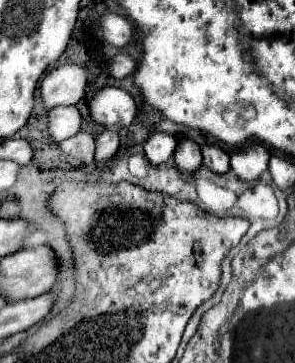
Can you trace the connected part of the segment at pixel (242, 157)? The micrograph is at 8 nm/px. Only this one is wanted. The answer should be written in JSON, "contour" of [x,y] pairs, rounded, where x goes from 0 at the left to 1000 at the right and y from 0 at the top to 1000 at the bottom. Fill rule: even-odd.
{"contour":[[[878,394],[837,410],[810,410],[783,427],[783,471],[817,499],[864,499],[905,466],[912,433],[912,416]]]}

